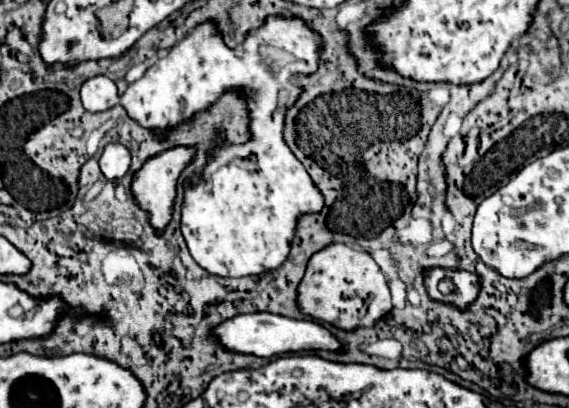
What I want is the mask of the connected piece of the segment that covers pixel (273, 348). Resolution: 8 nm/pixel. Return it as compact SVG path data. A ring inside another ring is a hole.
M252 313L252 315L236 315L224 323L220 323L214 333L218 335L220 343L238 353L252 353L258 357L274 357L284 353L300 353L300 351L334 351L340 353L342 345L338 339L320 323L316 321L298 321L284 315L274 313Z

